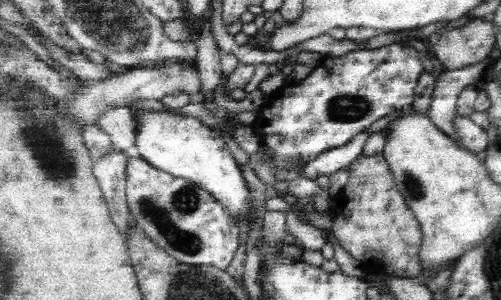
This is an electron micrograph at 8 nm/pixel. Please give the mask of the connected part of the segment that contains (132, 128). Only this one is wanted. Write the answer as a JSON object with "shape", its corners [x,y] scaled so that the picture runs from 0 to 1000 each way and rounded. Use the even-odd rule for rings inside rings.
{"shape":[[[232,357],[212,370],[198,397],[196,423],[218,450],[224,497],[236,507],[253,507],[271,520],[269,497],[271,403],[263,390],[259,360]]]}

